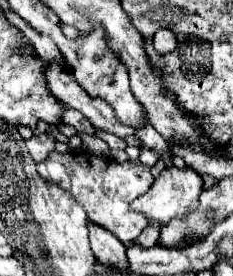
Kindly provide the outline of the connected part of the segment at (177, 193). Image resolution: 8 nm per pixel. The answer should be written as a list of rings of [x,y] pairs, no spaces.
[[[186,165],[184,169],[166,167],[154,179],[148,193],[140,195],[132,203],[132,209],[148,215],[150,223],[160,221],[162,225],[168,225],[172,217],[184,215],[192,207],[196,207],[200,191],[202,175],[196,173],[190,165]]]

